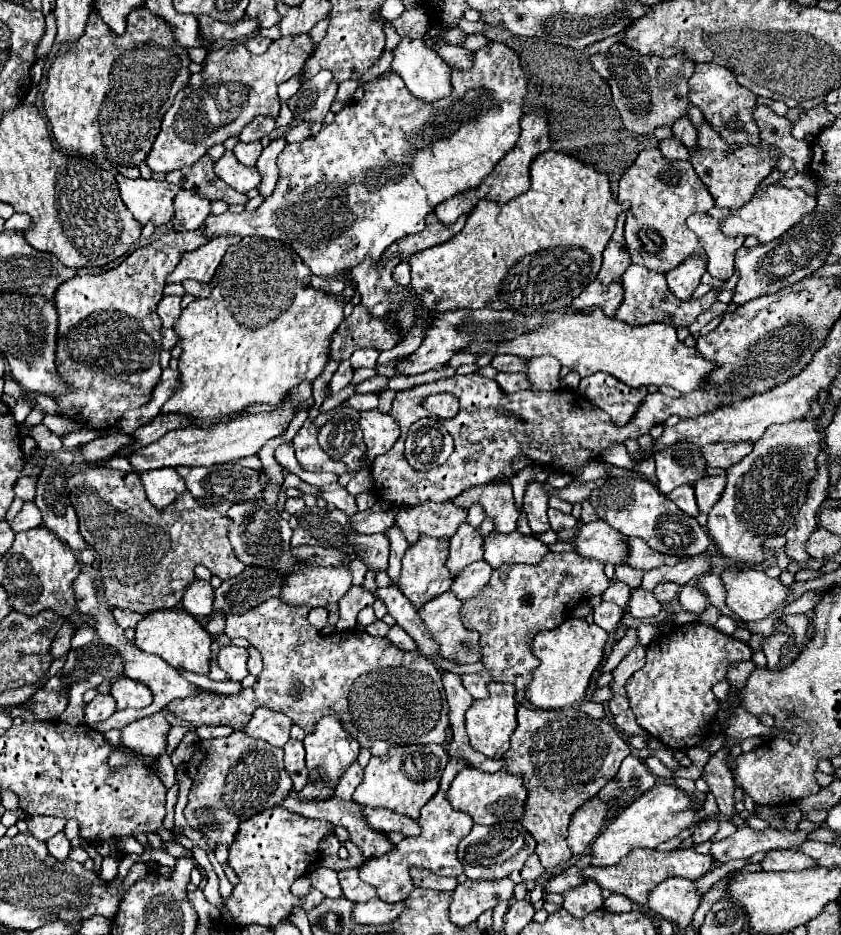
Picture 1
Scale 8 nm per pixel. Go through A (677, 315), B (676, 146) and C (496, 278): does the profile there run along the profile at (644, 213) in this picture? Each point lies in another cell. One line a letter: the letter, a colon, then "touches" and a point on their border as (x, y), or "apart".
A: touches (648, 268)
B: touches (665, 155)
C: touches (619, 202)

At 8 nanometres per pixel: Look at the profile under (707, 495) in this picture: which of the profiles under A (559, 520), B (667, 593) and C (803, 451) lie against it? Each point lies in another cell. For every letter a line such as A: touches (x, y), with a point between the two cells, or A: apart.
A: apart
B: apart
C: touches (720, 495)

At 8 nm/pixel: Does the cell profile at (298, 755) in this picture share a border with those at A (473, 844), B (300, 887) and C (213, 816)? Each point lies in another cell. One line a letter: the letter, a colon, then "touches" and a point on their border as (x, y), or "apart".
A: apart
B: apart
C: touches (286, 769)

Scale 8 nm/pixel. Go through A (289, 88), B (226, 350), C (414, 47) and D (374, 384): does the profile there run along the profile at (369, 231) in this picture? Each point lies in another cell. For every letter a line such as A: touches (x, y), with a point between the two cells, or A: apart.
A: apart
B: touches (286, 244)
C: touches (423, 98)
D: apart

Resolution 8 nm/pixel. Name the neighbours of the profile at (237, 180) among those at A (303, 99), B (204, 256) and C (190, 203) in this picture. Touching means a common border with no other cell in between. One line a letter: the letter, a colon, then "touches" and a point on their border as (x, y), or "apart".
A: apart
B: apart
C: apart

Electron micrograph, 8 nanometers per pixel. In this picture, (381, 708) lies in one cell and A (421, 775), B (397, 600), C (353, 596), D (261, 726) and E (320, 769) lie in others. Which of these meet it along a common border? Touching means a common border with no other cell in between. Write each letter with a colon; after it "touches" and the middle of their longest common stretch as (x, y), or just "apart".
A: touches (407, 744)
B: touches (424, 655)
C: touches (346, 629)
D: touches (272, 710)
E: touches (342, 726)

